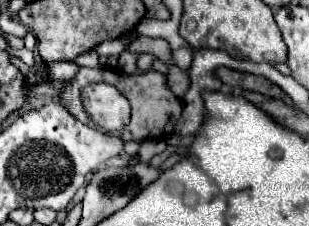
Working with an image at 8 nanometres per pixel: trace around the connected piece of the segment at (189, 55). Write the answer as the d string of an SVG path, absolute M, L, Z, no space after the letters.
M181 47L181 49L177 49L177 51L173 53L173 59L175 59L175 63L177 63L181 69L189 69L189 65L191 65L191 61L193 61L193 51L191 51L189 47Z

